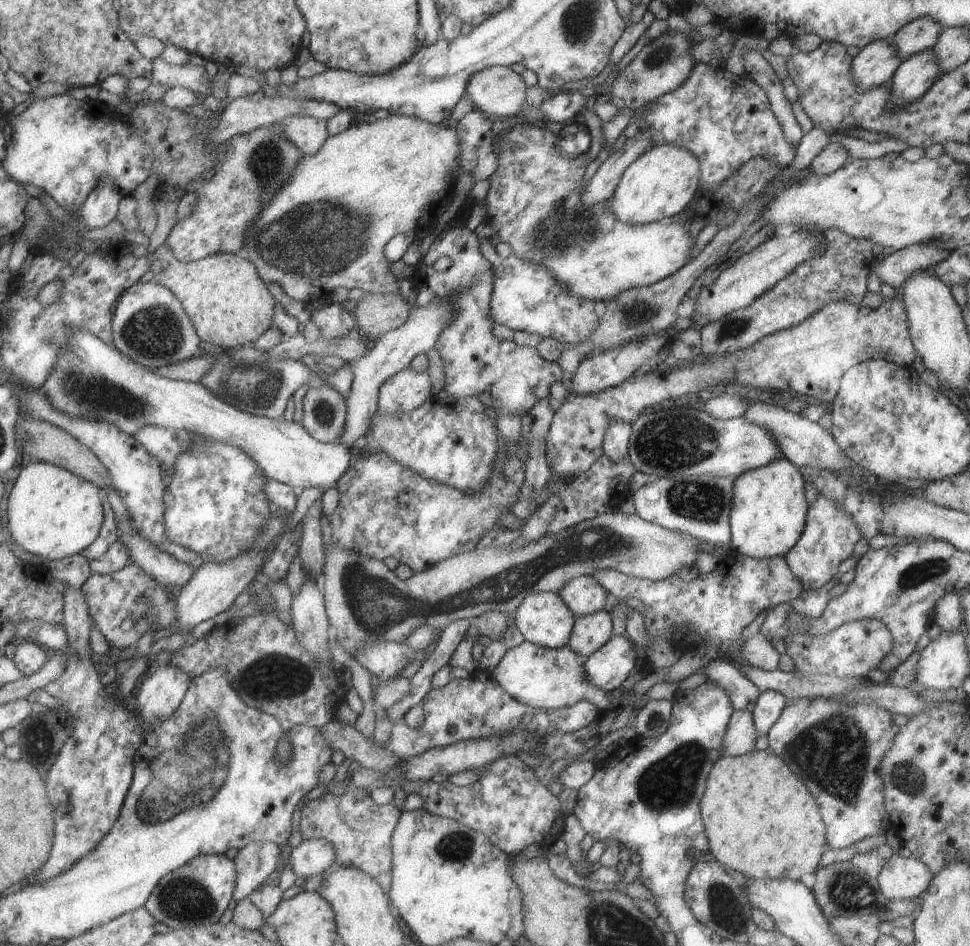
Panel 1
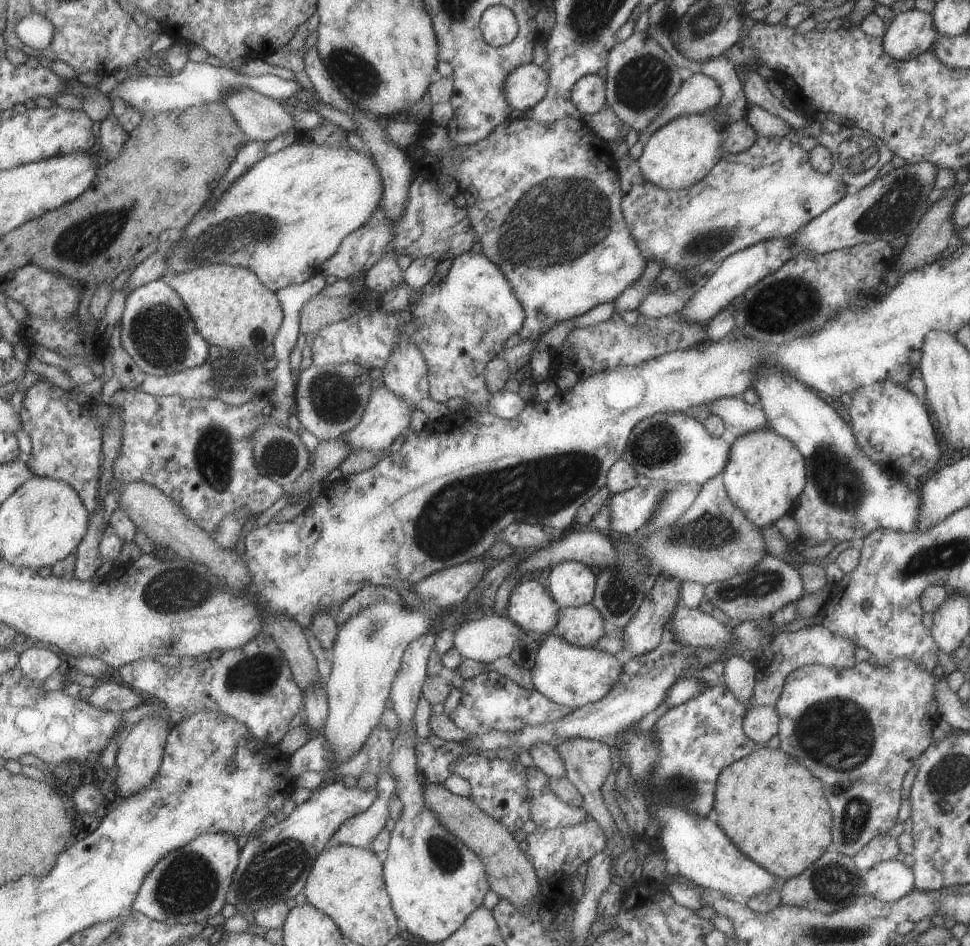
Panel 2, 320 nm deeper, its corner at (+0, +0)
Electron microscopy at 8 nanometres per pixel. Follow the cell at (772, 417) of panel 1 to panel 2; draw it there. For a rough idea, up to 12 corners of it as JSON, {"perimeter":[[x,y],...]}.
{"perimeter":[[737,397],[706,404],[731,436],[769,427],[760,406]]}

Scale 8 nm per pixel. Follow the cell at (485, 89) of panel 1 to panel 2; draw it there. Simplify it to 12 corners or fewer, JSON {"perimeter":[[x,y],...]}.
{"perimeter":[[530,62],[503,81],[511,109],[531,108],[547,89],[548,72]]}

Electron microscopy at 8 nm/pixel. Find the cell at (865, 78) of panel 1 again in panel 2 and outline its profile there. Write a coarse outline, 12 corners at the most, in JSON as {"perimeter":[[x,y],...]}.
{"perimeter":[[897,11],[882,35],[884,51],[906,61],[931,50],[932,16]]}

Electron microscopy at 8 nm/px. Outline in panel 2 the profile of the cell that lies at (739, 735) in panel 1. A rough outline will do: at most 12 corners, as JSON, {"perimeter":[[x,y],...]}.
{"perimeter":[[732,655],[724,662],[724,685],[743,706],[754,687],[752,661]]}

